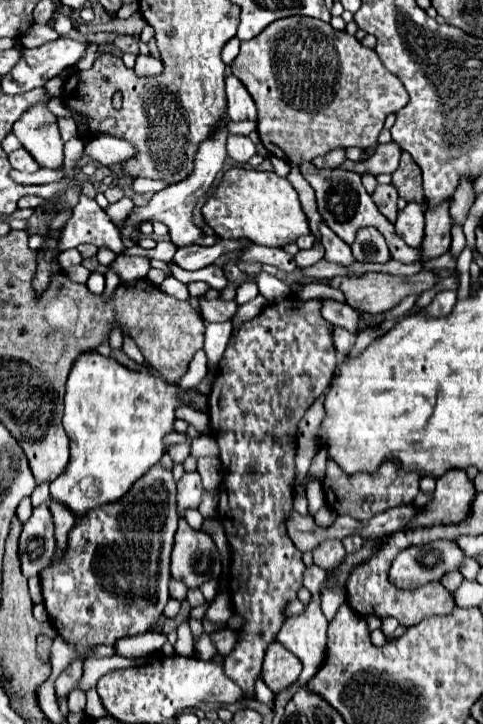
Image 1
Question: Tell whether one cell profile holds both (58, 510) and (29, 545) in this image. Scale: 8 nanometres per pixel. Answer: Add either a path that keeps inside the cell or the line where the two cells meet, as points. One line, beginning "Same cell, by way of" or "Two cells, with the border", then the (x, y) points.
Two cells, with the border (49, 502), (49, 508), (53, 517), (53, 524), (55, 527), (54, 539), (56, 540), (56, 552), (54, 553), (52, 563)

